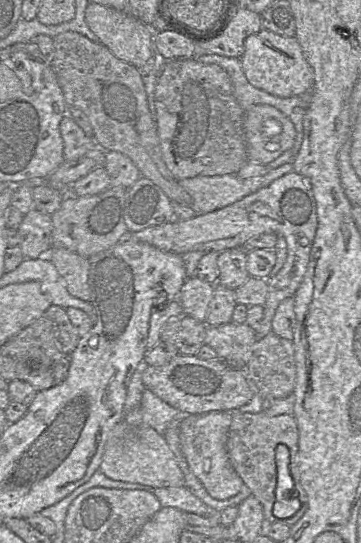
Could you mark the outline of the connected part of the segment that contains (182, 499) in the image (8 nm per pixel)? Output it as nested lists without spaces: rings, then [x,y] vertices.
[[[117,481],[117,489],[144,490],[150,492],[159,500],[161,507],[177,508],[184,513],[193,513],[205,517],[210,511],[210,508],[192,494],[186,486],[154,488],[138,483]]]

